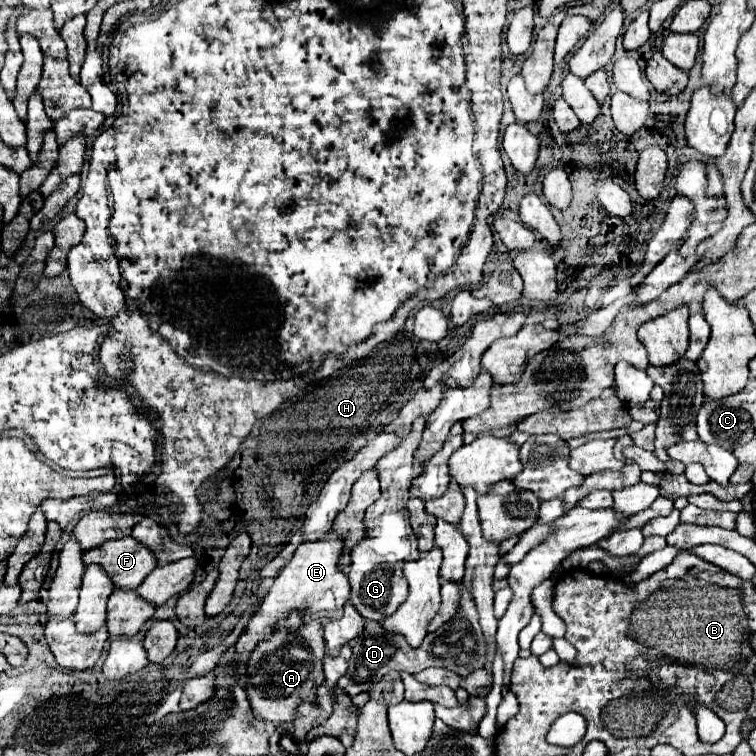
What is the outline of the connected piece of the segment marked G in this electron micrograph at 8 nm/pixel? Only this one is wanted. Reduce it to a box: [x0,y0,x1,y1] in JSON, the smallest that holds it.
[348,417,426,623]

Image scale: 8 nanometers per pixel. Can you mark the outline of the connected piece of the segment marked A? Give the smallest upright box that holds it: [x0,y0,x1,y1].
[244,611,326,723]

